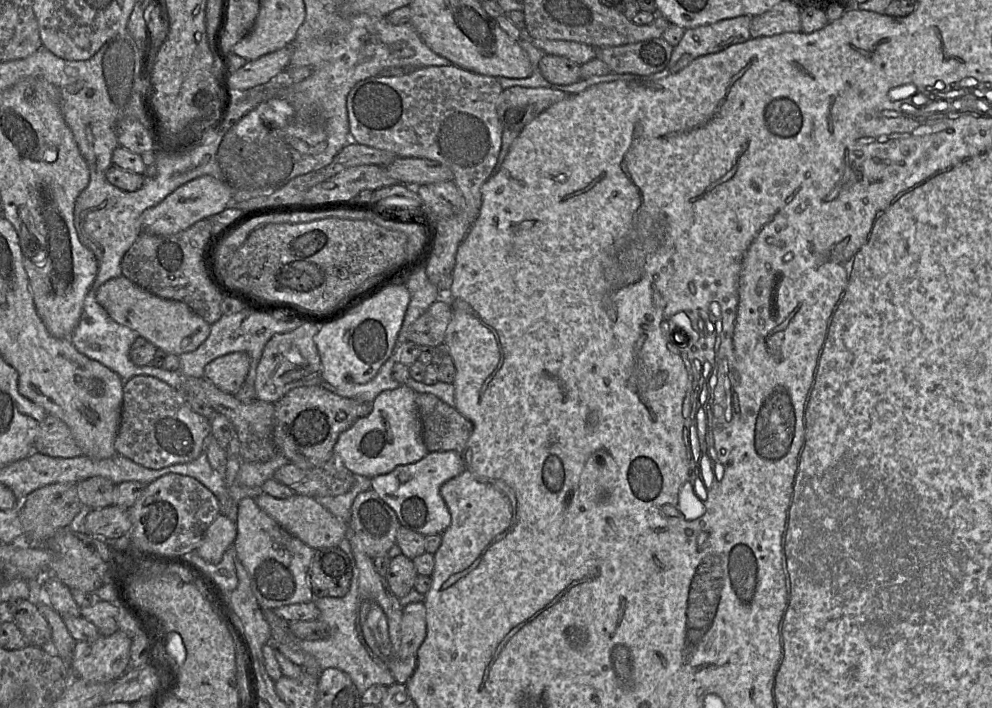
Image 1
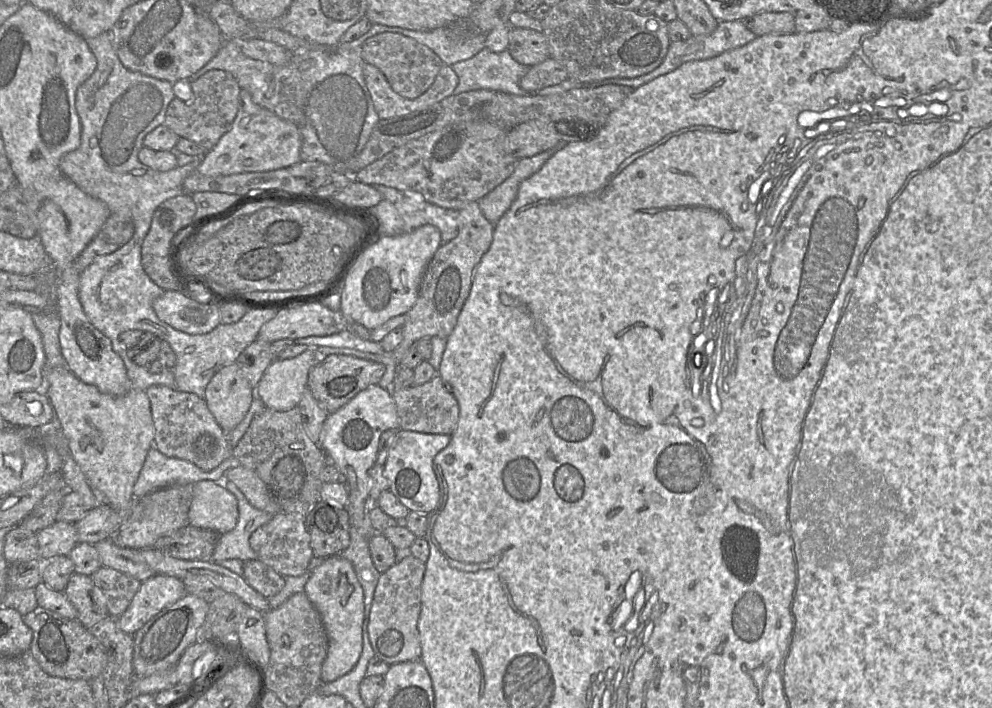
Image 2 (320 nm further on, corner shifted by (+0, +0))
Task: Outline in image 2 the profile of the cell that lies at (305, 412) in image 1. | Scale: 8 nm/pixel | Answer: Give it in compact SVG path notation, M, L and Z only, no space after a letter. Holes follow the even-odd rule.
M331 354L309 370L307 388L330 414L337 411L369 385L378 384L385 370L383 363L370 359L361 359L352 355Z

